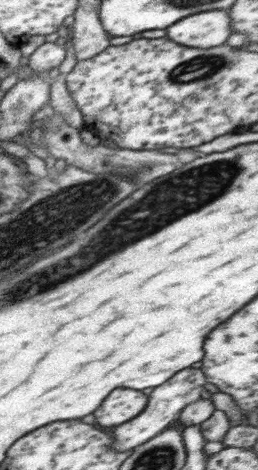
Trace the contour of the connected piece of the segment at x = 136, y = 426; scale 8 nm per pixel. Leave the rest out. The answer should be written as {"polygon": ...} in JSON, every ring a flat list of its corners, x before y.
{"polygon":[[197,368,181,370,181,374,175,374,173,380,169,380,165,386,159,386,157,390,153,390,153,394,149,394,149,408,146,408,133,422,125,422,125,426,115,428,113,450,125,450,127,452,151,441,159,433,167,432,166,428,169,428,175,420,179,420,185,408,188,408,193,402,201,400,207,382,209,382,207,376]]}

